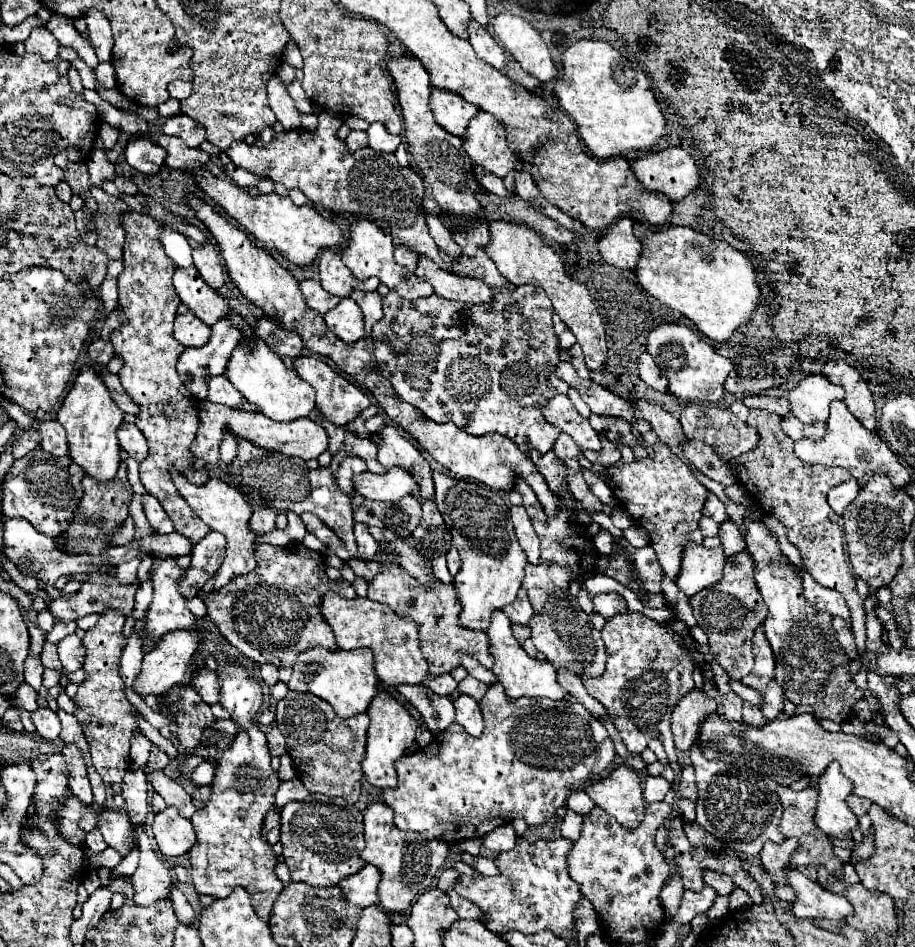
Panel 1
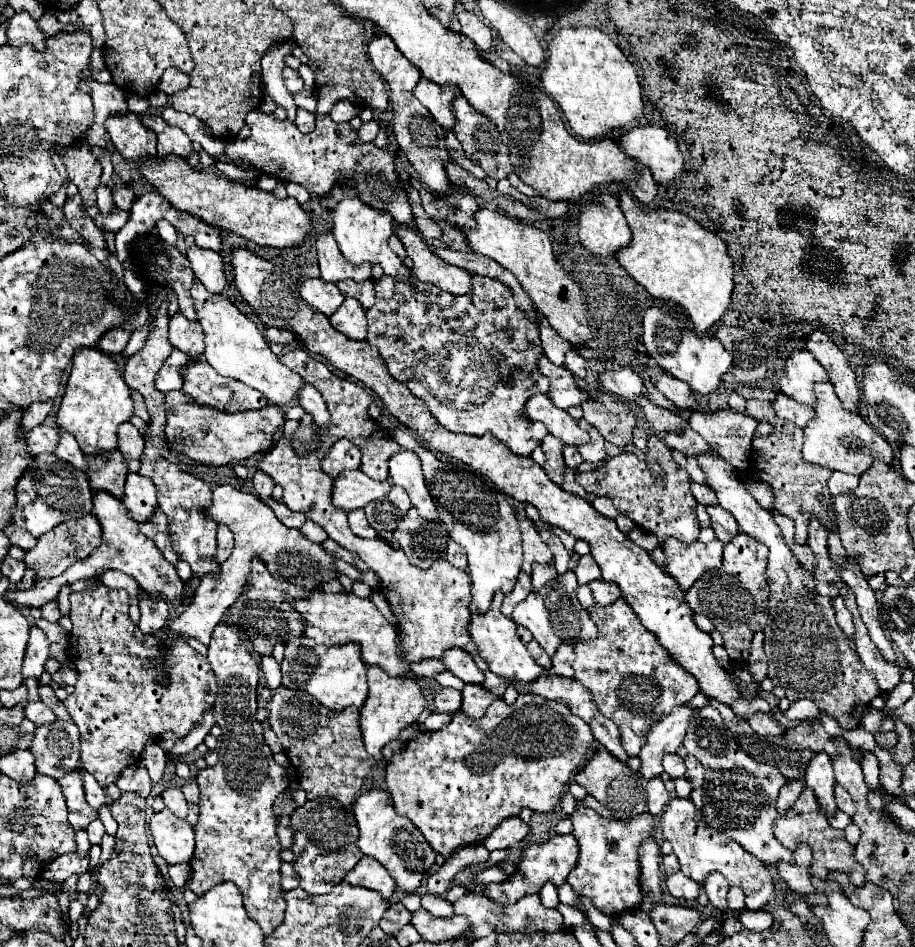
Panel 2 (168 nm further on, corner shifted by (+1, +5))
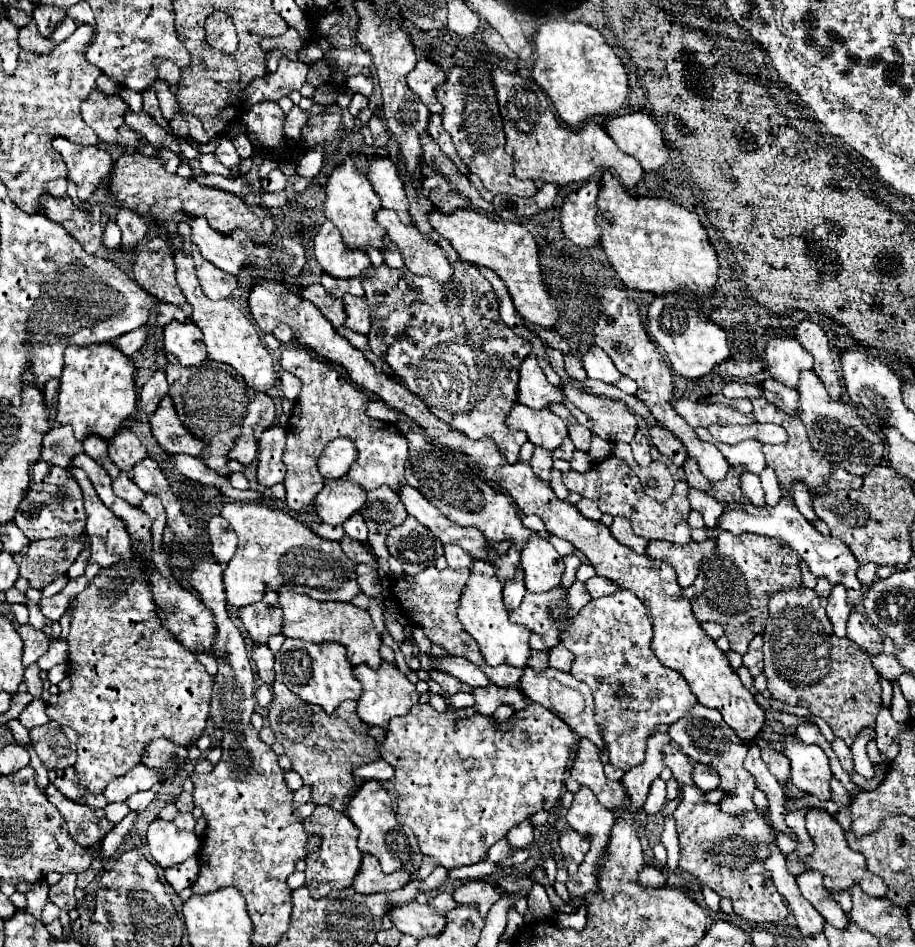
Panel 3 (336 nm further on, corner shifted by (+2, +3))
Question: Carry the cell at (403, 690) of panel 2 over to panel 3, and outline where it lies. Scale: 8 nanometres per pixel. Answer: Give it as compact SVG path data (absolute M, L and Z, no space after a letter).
M382 662L382 666L378 670L372 670L366 664L360 664L354 668L356 678L362 682L362 696L358 700L358 716L362 718L362 722L366 722L368 726L378 726L382 730L388 730L388 720L392 716L404 716L410 712L410 708L414 704L418 704L420 694L416 692L416 686L392 664Z

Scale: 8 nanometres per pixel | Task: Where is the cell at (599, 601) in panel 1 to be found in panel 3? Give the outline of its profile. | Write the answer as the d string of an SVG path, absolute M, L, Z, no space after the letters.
M594 576L594 578L586 580L584 584L586 584L586 588L588 588L588 592L590 592L592 598L608 596L608 594L612 594L612 592L618 590L618 586L614 582L608 582L608 578L602 578L602 576Z

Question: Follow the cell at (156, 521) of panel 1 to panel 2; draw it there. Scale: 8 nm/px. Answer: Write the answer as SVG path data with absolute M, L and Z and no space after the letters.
M129 472L127 482L125 482L125 496L121 502L133 520L137 522L149 520L149 516L157 508L155 484L141 474Z

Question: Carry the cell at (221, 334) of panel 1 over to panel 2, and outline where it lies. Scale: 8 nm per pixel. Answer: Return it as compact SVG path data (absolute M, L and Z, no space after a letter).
M173 350L173 352L169 354L169 358L165 360L165 364L161 366L161 372L157 372L157 380L155 380L157 390L161 390L163 394L167 394L167 392L171 392L171 390L181 390L183 378L181 378L181 374L179 374L179 368L185 366L189 360L191 360L191 358L185 356L183 352Z

